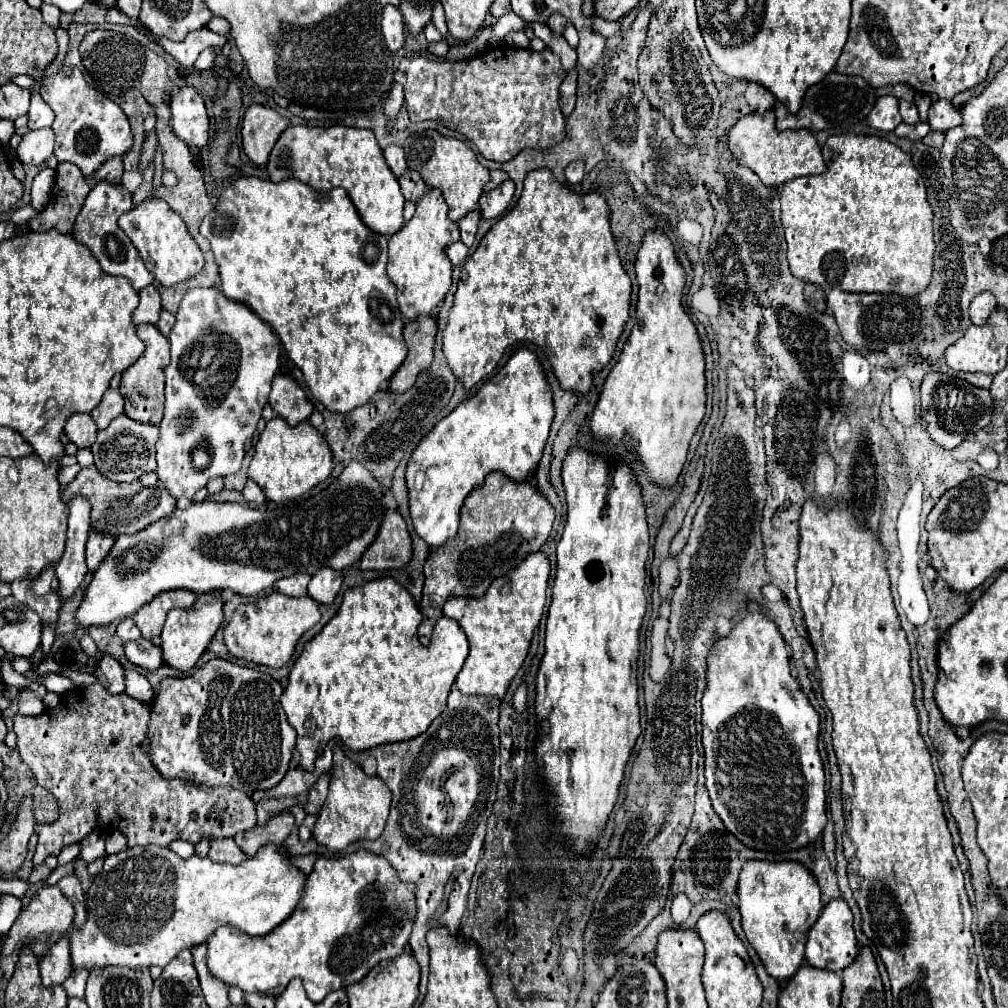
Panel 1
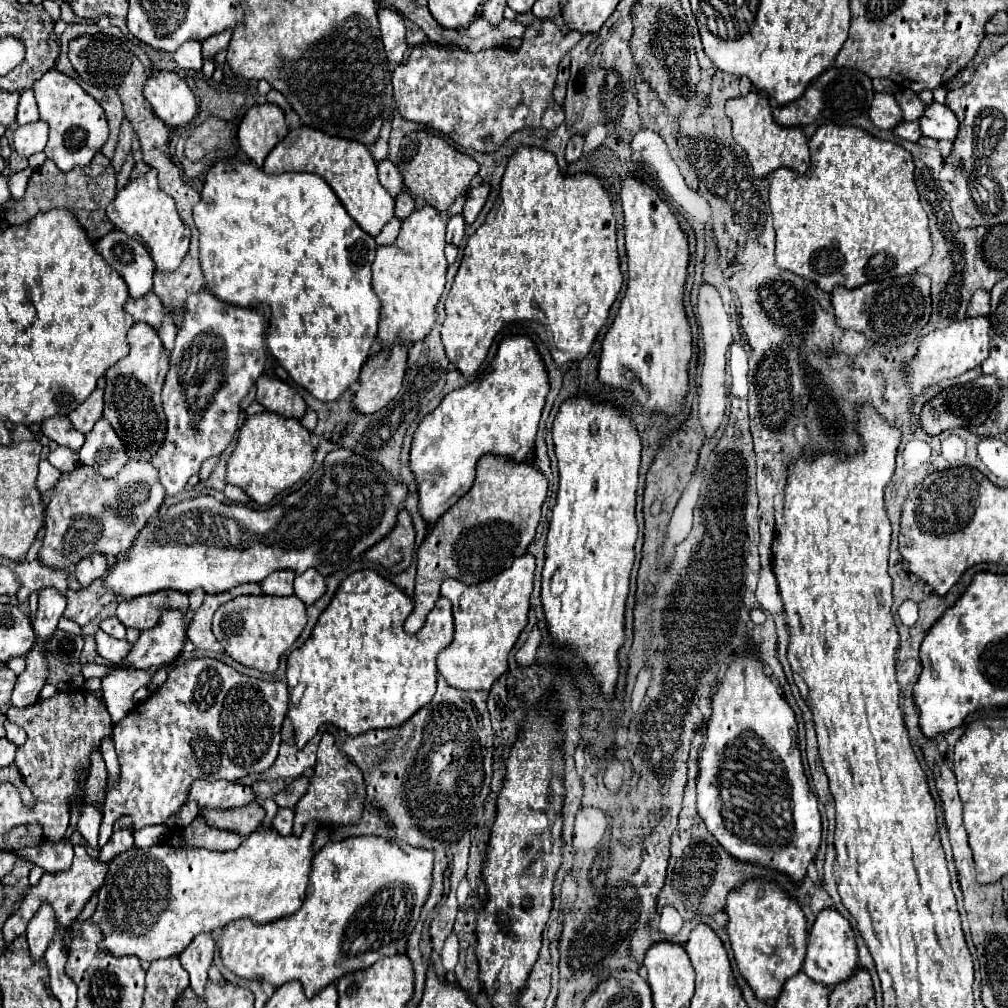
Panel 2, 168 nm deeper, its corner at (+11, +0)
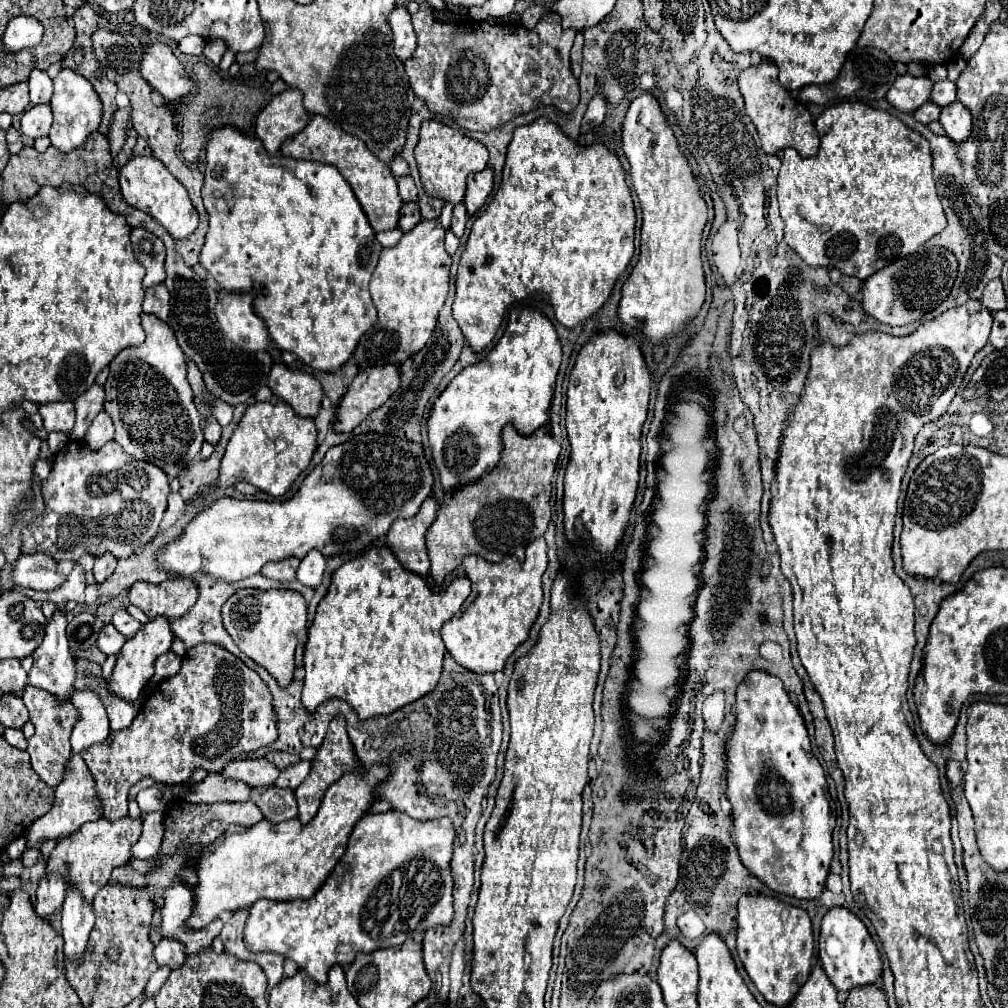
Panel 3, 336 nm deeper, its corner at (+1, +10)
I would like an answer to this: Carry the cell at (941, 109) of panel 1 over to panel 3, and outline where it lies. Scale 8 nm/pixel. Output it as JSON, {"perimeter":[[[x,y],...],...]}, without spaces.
{"perimeter":[[[953,102],[953,104],[947,104],[943,110],[941,110],[941,118],[939,118],[941,126],[945,128],[947,136],[953,140],[953,142],[963,142],[969,134],[971,134],[971,114],[969,110],[961,104],[961,102]]]}

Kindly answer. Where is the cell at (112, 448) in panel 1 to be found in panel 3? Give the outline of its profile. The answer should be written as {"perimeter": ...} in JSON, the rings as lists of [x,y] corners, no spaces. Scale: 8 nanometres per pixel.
{"perimeter":[[[99,412],[97,418],[93,420],[93,424],[89,426],[87,434],[85,434],[85,444],[91,448],[91,450],[99,450],[103,448],[107,442],[111,442],[115,436],[115,430],[113,430],[113,422],[111,422],[111,416],[107,412]]]}

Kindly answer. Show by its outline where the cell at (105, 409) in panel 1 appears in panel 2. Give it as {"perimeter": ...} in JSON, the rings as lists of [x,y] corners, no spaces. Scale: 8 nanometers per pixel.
{"perimeter":[[[97,388],[83,404],[79,404],[79,406],[69,414],[69,420],[71,420],[71,424],[73,424],[79,432],[87,434],[101,416],[103,416],[103,390]]]}

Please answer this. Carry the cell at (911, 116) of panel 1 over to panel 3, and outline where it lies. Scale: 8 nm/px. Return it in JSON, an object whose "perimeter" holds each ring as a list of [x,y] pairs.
{"perimeter":[[[943,80],[943,82],[933,84],[929,102],[935,102],[937,106],[947,106],[947,104],[957,100],[955,94],[957,94],[957,86],[953,82],[949,82],[949,80]]]}

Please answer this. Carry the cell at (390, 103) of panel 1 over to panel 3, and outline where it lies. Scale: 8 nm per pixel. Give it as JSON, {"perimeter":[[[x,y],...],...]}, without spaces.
{"perimeter":[[[397,154],[397,156],[391,160],[389,166],[391,166],[391,172],[393,172],[395,178],[399,178],[399,176],[403,176],[403,174],[409,174],[409,164],[403,160],[401,154]]]}

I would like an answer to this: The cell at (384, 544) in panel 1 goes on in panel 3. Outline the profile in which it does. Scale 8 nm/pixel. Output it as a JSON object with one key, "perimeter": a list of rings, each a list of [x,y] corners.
{"perimeter":[[[429,496],[423,506],[419,508],[419,514],[393,522],[389,534],[387,534],[387,546],[395,554],[395,558],[401,562],[403,568],[409,572],[425,576],[429,572],[429,558],[425,550],[425,534],[431,522],[437,514],[437,502],[433,496]]]}

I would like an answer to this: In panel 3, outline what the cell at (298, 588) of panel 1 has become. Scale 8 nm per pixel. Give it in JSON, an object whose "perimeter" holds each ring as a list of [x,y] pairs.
{"perimeter":[[[285,558],[281,562],[269,562],[267,566],[263,566],[261,574],[265,578],[273,578],[279,582],[293,582],[297,568],[299,568],[299,558]]]}

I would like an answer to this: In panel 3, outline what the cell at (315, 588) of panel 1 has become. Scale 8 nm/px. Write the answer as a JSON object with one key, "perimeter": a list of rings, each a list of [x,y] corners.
{"perimeter":[[[311,550],[303,560],[297,570],[297,580],[309,588],[317,588],[323,582],[325,574],[325,558],[319,554],[319,550]]]}

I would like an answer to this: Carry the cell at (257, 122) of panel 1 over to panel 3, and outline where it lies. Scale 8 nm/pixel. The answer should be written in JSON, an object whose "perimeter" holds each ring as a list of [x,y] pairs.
{"perimeter":[[[285,90],[259,112],[255,132],[269,154],[275,154],[287,136],[299,134],[309,122],[299,90]]]}

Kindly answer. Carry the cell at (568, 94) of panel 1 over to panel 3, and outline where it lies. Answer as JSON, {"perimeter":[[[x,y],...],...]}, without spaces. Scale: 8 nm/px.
{"perimeter":[[[583,32],[577,34],[575,44],[571,48],[571,72],[575,78],[581,74],[581,50],[583,50]]]}

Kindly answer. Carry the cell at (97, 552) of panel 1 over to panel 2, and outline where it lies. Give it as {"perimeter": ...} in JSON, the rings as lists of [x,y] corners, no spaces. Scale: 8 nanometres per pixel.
{"perimeter":[[[97,552],[89,554],[87,558],[83,558],[77,566],[75,566],[75,576],[79,580],[79,584],[83,588],[87,588],[93,580],[103,578],[103,574],[107,572],[107,560],[101,558]]]}

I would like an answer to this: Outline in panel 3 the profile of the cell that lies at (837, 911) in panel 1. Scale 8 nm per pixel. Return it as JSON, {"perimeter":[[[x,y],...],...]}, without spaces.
{"perimeter":[[[835,906],[831,908],[821,922],[821,936],[819,936],[819,960],[823,964],[825,974],[835,984],[837,990],[849,992],[855,986],[873,984],[881,976],[881,960],[879,950],[867,930],[867,926],[847,908]]]}

